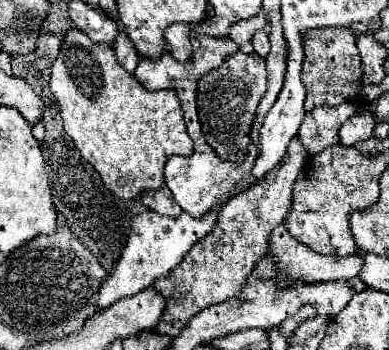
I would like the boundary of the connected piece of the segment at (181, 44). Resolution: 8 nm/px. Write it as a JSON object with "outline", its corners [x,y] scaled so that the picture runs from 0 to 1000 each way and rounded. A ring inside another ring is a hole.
{"outline":[[[445,69],[424,86],[429,143],[450,160],[460,177],[481,177],[496,154],[491,131],[491,69]]]}

